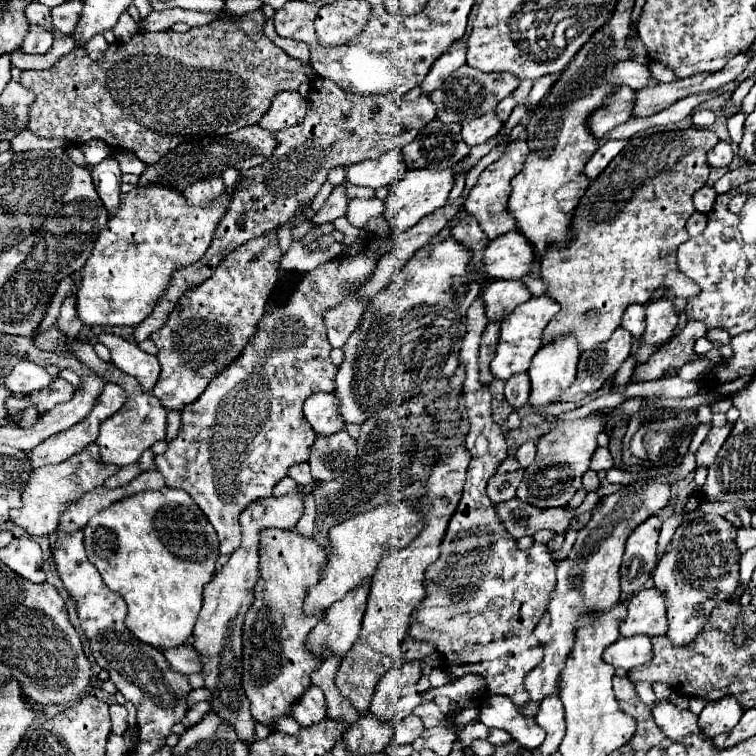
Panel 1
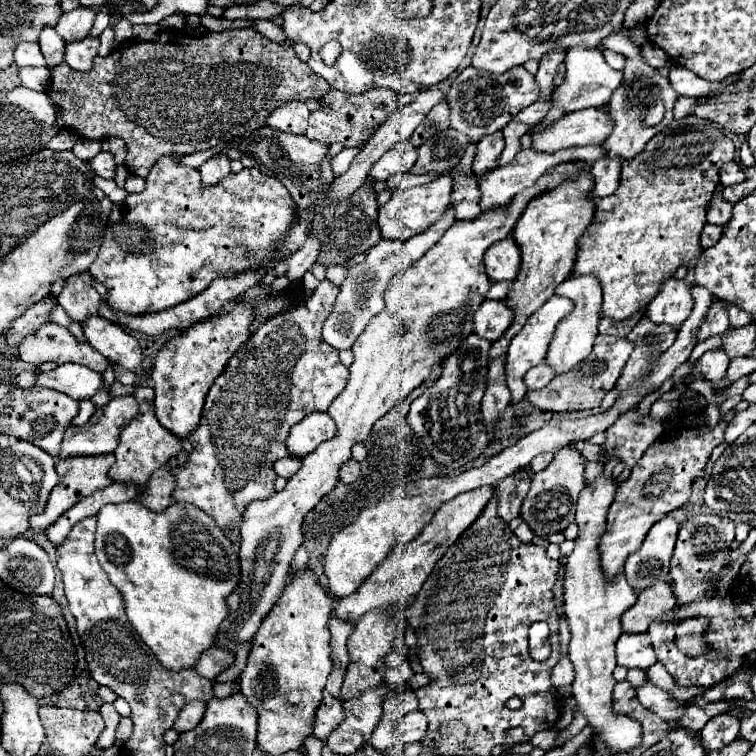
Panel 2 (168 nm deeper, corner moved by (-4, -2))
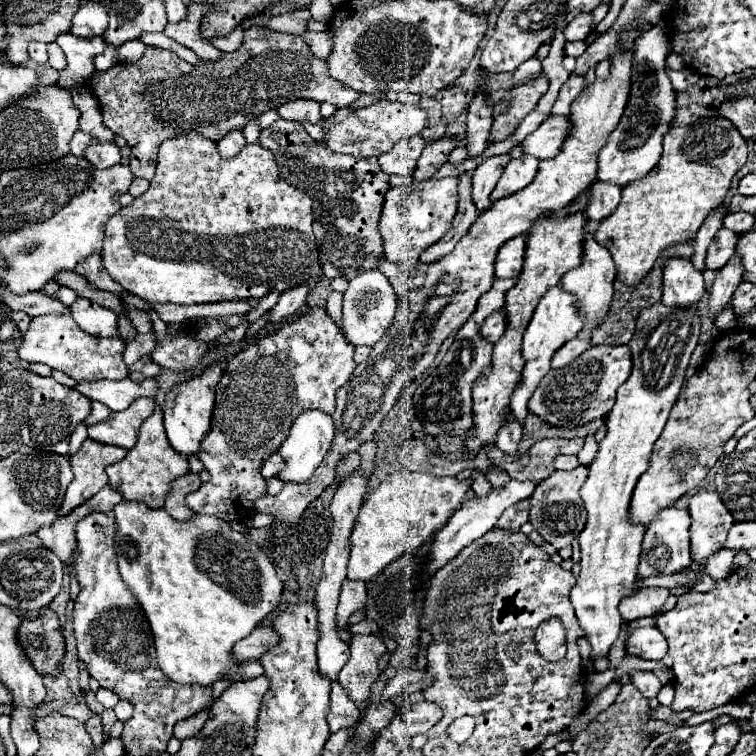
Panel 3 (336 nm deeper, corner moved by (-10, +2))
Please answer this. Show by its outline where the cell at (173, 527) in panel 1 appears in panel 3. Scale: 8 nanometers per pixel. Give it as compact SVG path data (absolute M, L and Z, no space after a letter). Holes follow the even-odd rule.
M122 500L114 508L114 518L118 570L150 622L160 670L180 684L208 686L224 676L240 680L240 666L230 658L232 646L282 604L284 584L266 552L216 516L194 514L188 522L178 522L162 508L154 510L140 502Z

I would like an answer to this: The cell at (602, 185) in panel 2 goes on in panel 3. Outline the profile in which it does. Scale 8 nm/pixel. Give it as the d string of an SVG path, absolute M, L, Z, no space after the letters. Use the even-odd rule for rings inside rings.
M598 180L588 188L590 192L590 204L586 208L586 218L600 222L606 218L620 202L620 190L616 184L598 184Z

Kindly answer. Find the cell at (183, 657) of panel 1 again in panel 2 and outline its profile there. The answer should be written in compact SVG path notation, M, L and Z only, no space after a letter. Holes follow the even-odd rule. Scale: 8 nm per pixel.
M212 646L210 650L206 650L200 656L200 660L196 664L196 672L208 680L214 680L218 674L222 674L232 664L234 664L234 654L230 650Z

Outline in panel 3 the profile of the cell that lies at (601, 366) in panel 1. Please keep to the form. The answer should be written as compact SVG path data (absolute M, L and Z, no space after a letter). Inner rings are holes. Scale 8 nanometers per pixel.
M626 344L592 346L566 368L550 370L534 390L528 410L554 426L580 426L604 418L616 400L616 388L630 376L632 360Z

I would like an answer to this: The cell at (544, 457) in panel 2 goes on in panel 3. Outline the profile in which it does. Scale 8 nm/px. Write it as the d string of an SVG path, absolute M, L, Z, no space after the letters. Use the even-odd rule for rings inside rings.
M558 454L554 458L554 468L560 468L560 470L572 470L576 468L580 462L576 456L566 456L566 454Z

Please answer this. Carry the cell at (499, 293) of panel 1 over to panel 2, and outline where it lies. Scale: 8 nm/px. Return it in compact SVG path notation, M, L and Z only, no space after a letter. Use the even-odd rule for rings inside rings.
M484 300L474 312L474 332L490 342L496 342L512 324L512 310L500 300Z

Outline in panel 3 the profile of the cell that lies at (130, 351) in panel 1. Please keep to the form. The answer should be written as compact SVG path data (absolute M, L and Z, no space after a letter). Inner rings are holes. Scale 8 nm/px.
M78 298L70 310L72 318L84 332L92 336L110 336L110 338L120 336L118 316L112 310L106 310L100 304L86 298Z

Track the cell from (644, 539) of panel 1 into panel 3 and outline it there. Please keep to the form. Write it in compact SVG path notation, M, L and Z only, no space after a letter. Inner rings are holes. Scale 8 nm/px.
M666 508L650 522L642 540L642 554L640 554L640 566L638 566L640 578L680 572L692 562L688 528L690 528L690 514L688 510L678 510L678 508Z

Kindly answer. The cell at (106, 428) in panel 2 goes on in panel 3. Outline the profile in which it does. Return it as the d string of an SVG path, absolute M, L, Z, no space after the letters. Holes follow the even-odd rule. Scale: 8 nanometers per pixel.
M138 398L130 408L112 412L108 420L104 420L104 426L88 426L88 436L96 442L130 450L136 444L140 424L152 414L154 406L154 398Z

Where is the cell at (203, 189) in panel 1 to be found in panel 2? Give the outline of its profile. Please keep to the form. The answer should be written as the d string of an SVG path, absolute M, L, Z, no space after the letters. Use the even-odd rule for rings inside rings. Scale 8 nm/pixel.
M224 154L210 158L208 162L204 162L200 166L200 174L202 174L202 184L204 186L218 184L224 176L230 174L230 158L224 156Z

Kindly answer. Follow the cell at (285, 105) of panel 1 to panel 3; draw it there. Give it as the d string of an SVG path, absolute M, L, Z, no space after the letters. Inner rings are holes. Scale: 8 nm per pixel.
M292 100L288 104L282 104L278 108L278 116L284 120L296 120L296 122L310 122L310 124L318 124L322 120L320 114L320 104L314 100Z

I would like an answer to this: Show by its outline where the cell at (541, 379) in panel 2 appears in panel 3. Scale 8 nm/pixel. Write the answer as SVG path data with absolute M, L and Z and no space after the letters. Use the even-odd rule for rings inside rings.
M578 338L566 342L566 344L554 354L554 358L552 358L552 368L564 368L566 364L570 364L578 354L582 354L582 352L584 352L586 348L590 348L590 346L592 346L590 342L578 340Z

